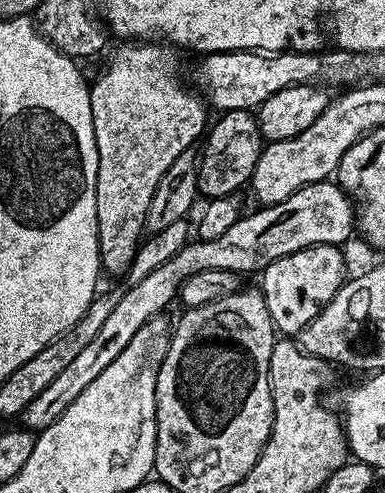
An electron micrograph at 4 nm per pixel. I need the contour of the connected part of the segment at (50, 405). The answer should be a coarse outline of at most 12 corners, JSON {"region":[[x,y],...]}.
{"region":[[331,179],[193,239],[128,284],[102,330],[22,413],[39,434],[202,270],[259,273],[344,246],[353,197]]}

